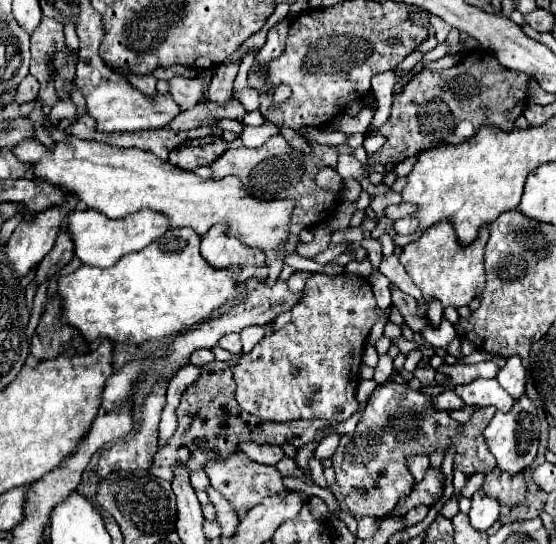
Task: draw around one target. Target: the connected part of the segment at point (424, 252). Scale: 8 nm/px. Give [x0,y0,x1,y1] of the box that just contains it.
[401,220,489,306]

